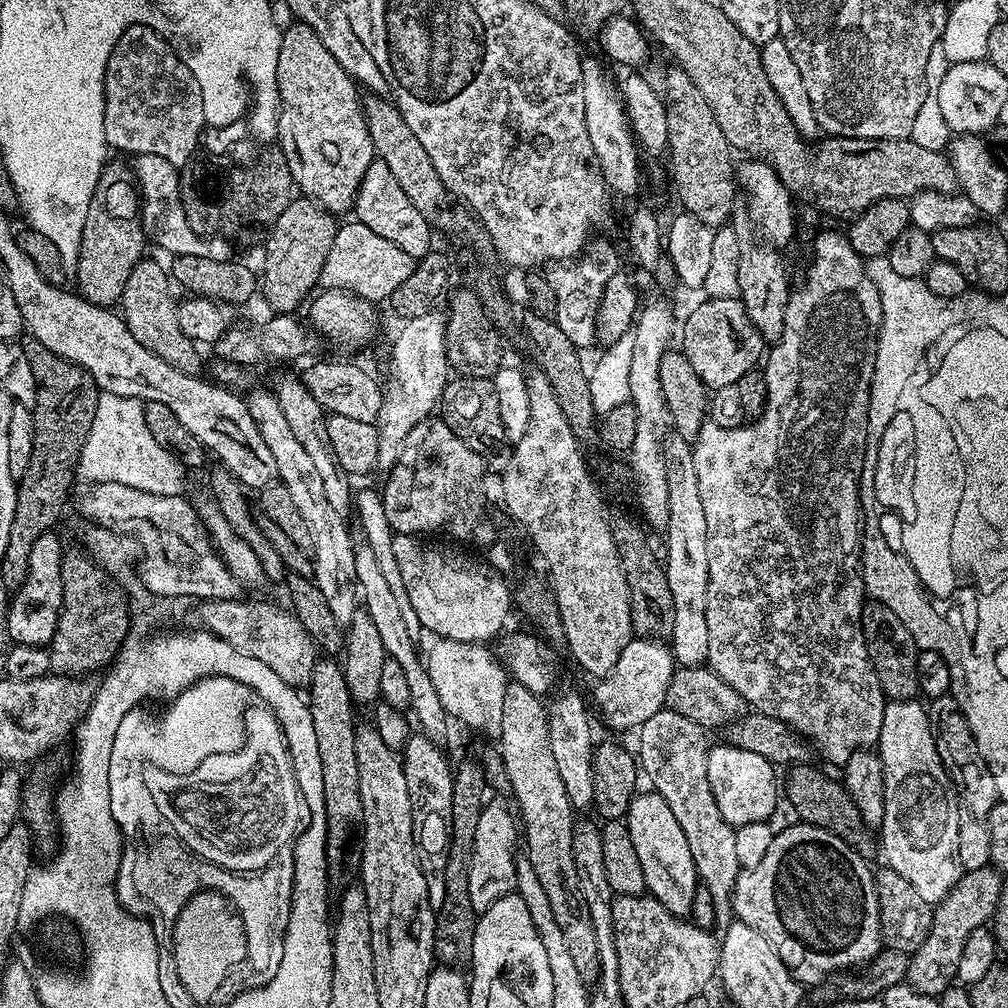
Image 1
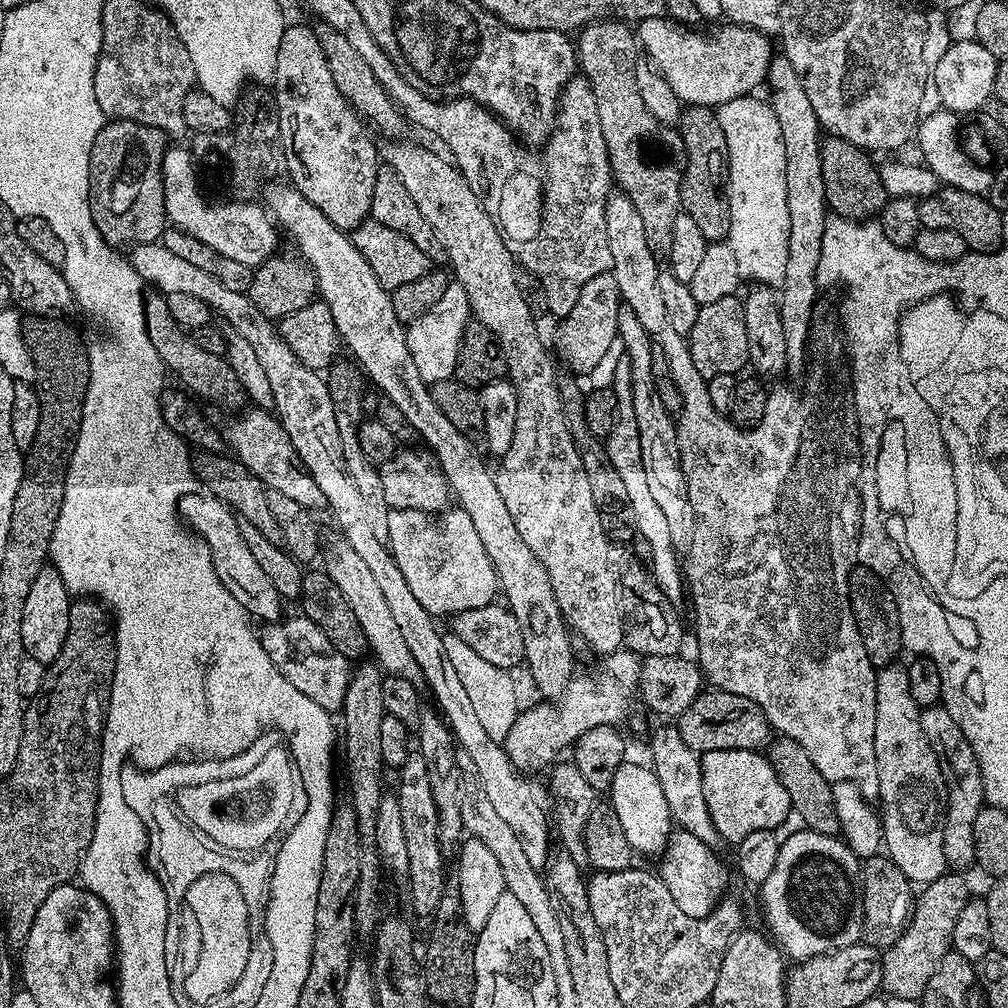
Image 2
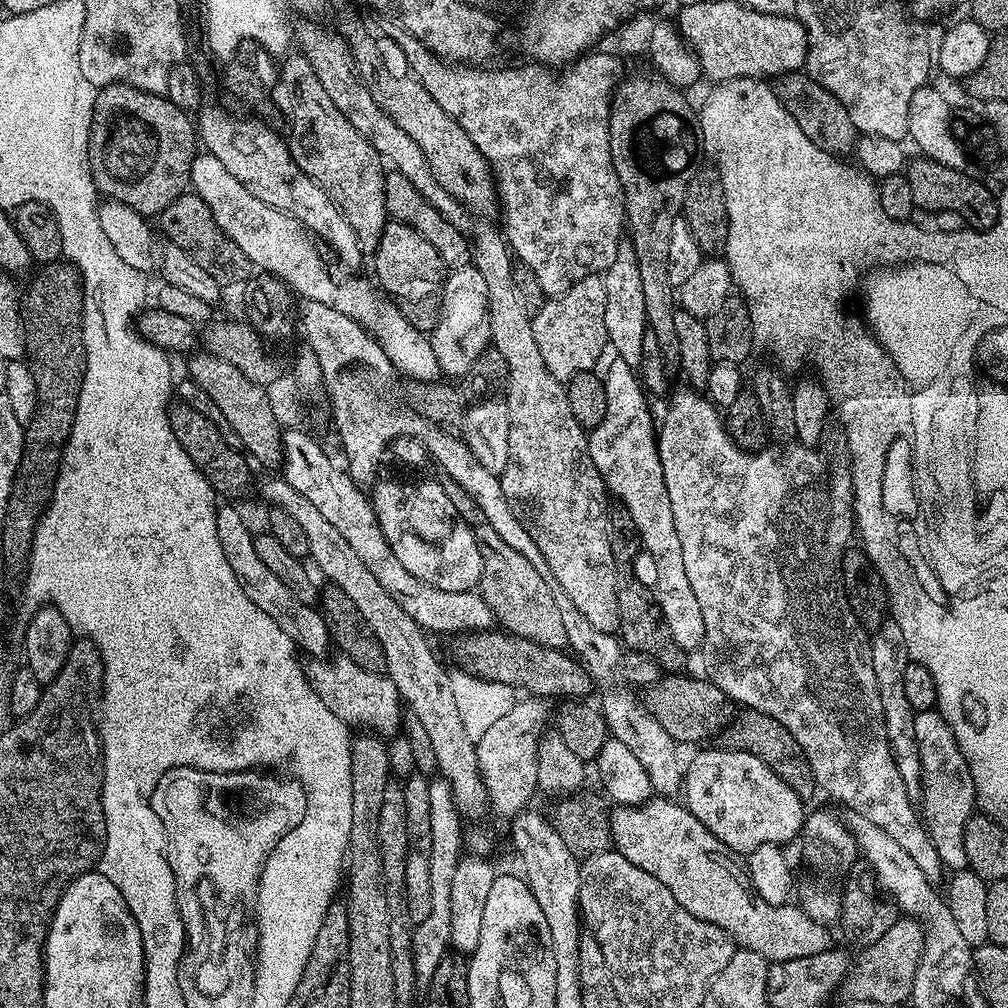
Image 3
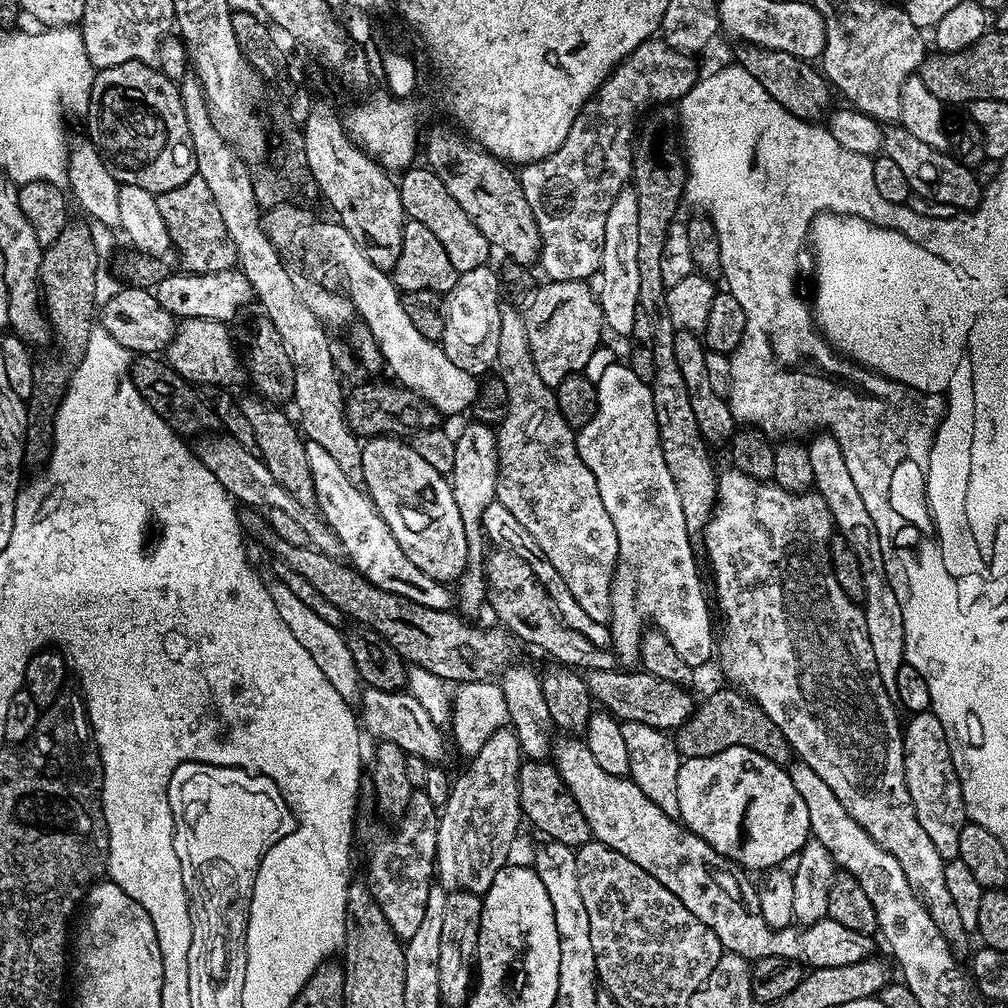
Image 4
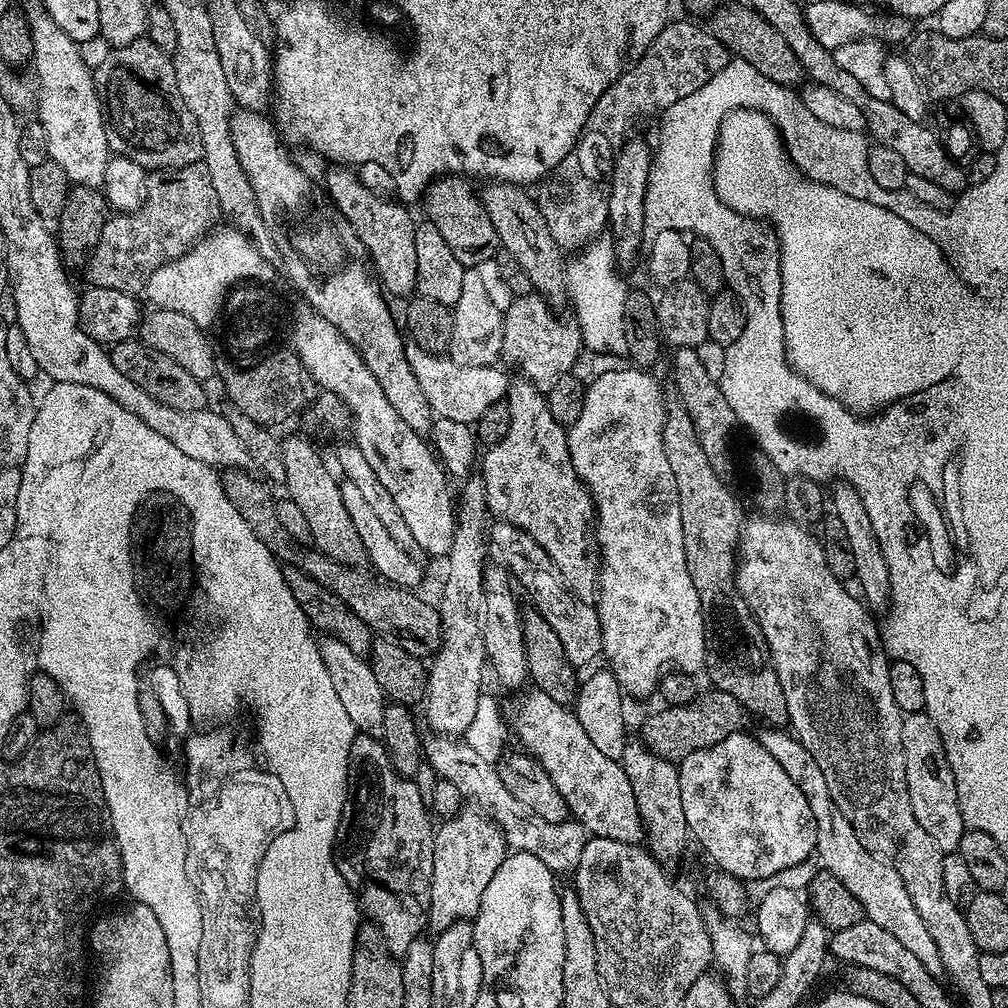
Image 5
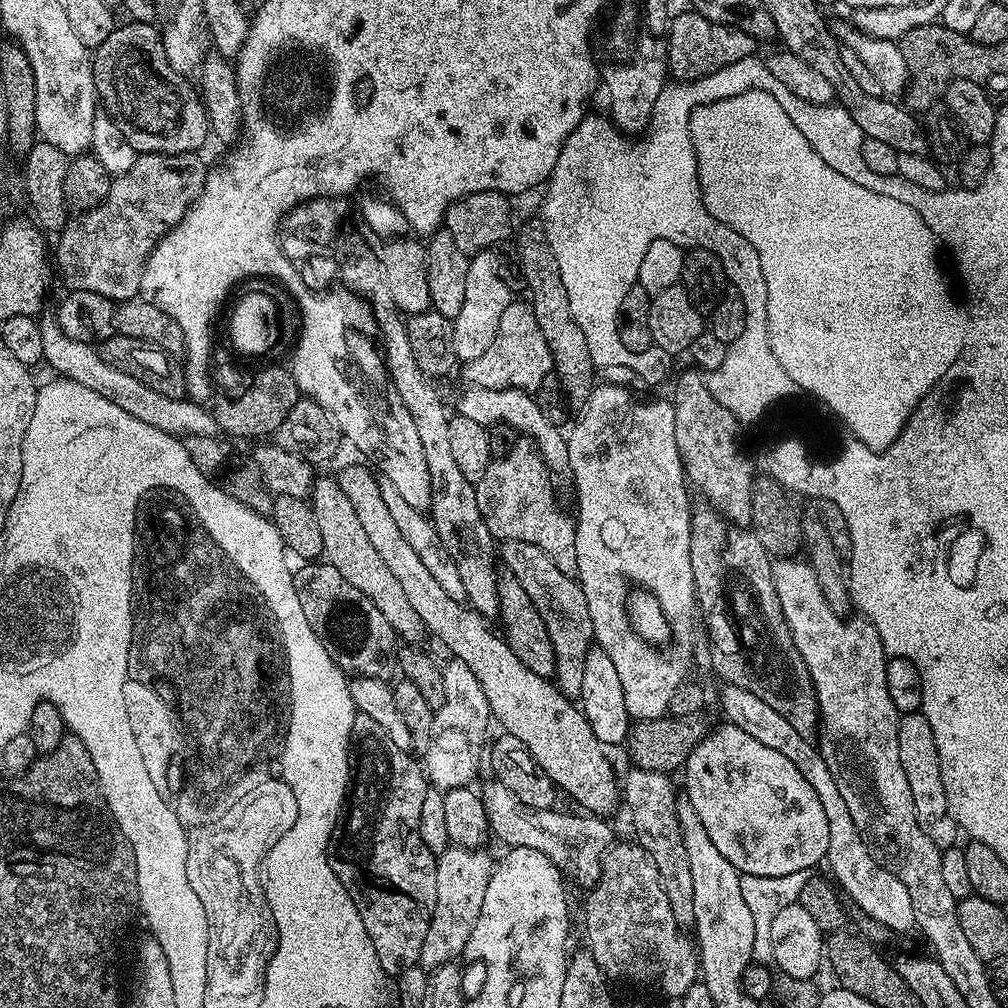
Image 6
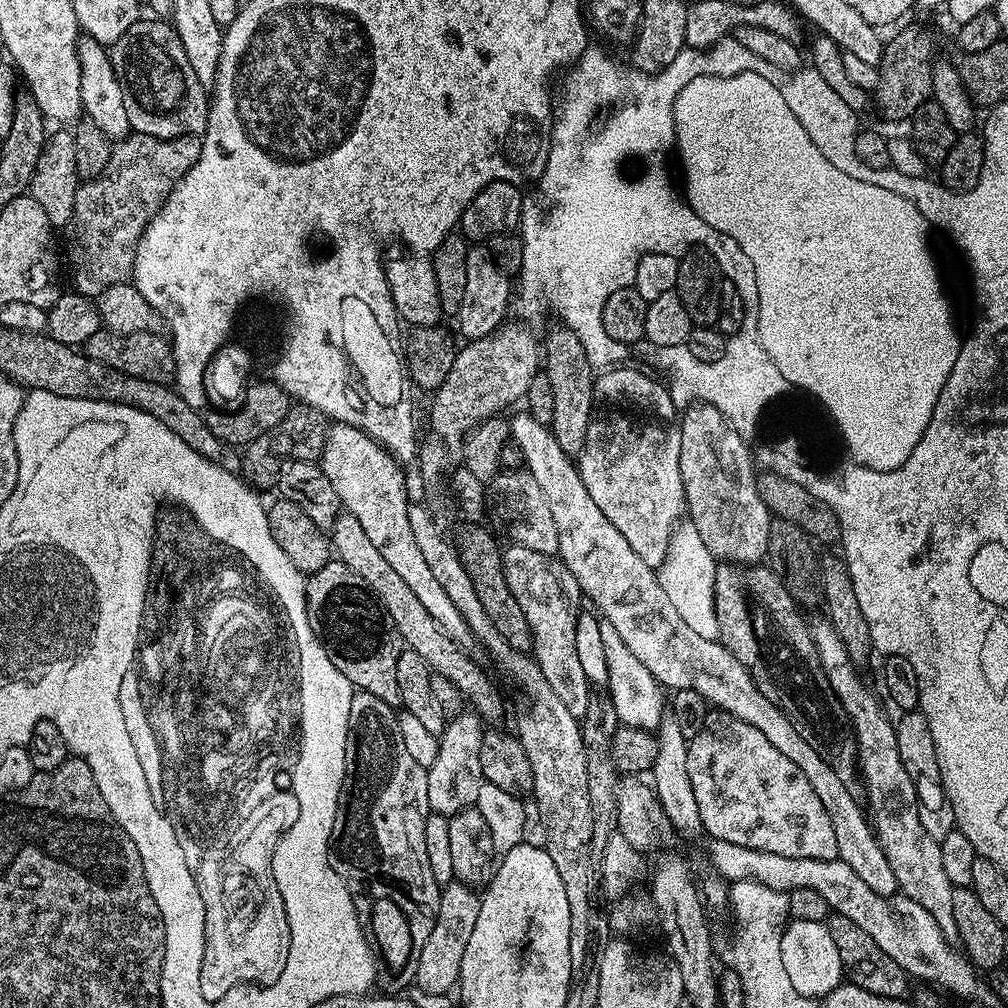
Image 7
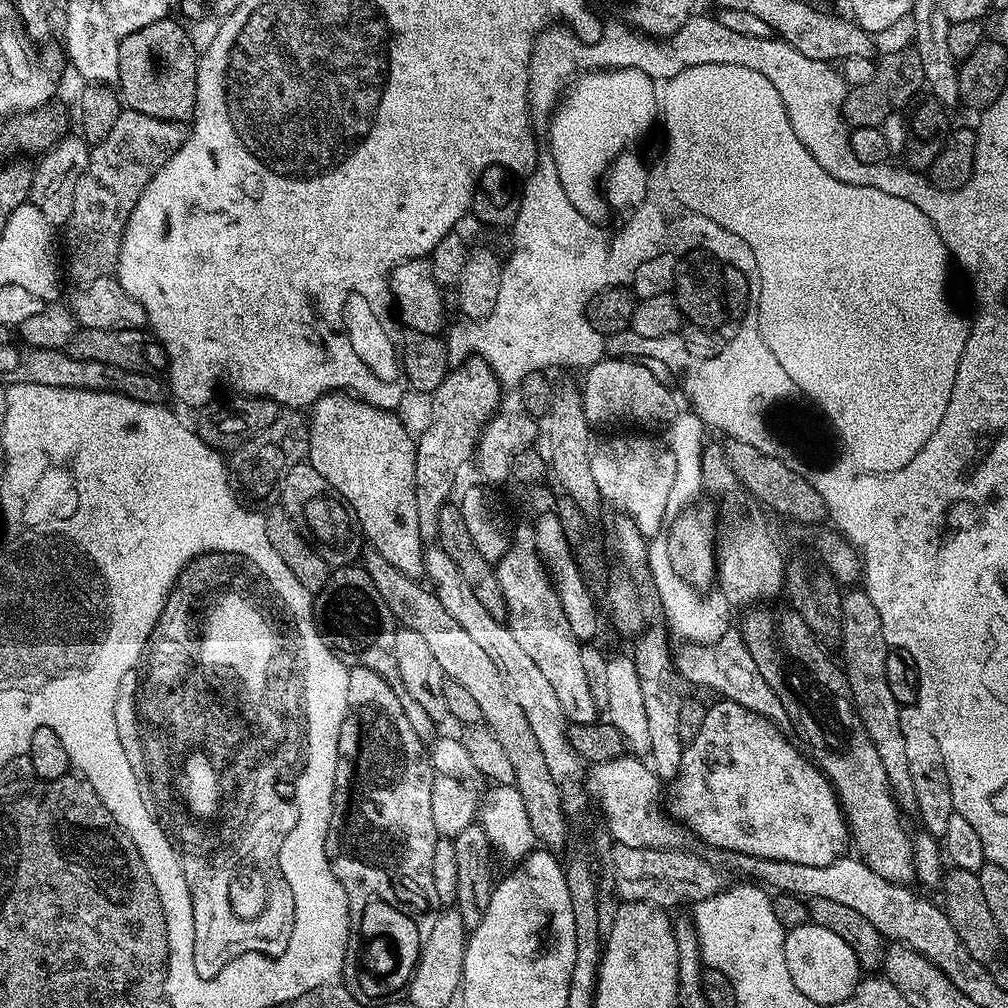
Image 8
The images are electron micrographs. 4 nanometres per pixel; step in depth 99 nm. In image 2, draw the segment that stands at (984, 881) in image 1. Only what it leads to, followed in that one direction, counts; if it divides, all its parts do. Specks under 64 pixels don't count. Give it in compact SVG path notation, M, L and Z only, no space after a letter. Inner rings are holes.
M948 870L934 882L923 885L919 889L912 906L912 915L908 917L908 924L904 927L904 933L883 953L881 985L888 996L910 998L911 1000L920 1000L923 997L926 982L930 982L930 978L934 978L934 970L938 970L942 958L946 958L946 954L952 948L952 931L958 922L958 914L962 914L962 906L966 906L970 899L968 884L960 876L963 875L959 871Z

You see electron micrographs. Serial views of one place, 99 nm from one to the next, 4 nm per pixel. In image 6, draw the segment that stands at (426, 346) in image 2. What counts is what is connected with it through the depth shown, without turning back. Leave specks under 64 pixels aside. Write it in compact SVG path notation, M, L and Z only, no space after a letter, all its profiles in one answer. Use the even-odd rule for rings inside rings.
M491 250L479 252L468 261L466 270L466 298L462 302L462 310L458 318L452 322L454 326L454 354L457 361L467 362L480 355L494 342L494 334L498 334L498 321L506 311L506 306L514 299L513 289L502 282L498 276L498 265L494 262Z

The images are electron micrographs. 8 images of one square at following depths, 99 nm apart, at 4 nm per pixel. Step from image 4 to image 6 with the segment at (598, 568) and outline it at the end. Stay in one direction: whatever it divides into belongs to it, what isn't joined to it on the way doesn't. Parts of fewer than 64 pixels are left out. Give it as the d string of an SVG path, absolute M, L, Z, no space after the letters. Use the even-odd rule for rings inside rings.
M527 438L517 439L510 454L488 461L482 478L475 484L478 510L482 510L482 522L486 522L486 530L490 530L493 541L530 542L530 546L538 546L562 574L575 577L576 522L556 501L552 480L553 473L549 472L535 444Z

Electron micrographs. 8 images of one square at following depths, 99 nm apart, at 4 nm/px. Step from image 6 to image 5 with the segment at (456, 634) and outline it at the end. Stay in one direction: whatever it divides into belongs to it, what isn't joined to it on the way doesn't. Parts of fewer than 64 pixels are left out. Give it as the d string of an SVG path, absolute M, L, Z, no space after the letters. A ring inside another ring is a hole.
M524 690L517 696L520 697L512 708L512 716L510 712L514 736L524 743L521 744L523 751L533 756L544 767L546 774L550 774L554 786L558 786L558 794L566 798L569 813L593 837L601 836L639 845L645 839L644 823L638 814L638 802L634 802L634 790L630 790L630 778L626 778L623 763L620 760L606 758L606 754L602 754L602 750L598 750L598 746L590 742L586 730L582 730L582 722L578 722L575 711L569 705L554 702L550 694L542 694L535 690Z

